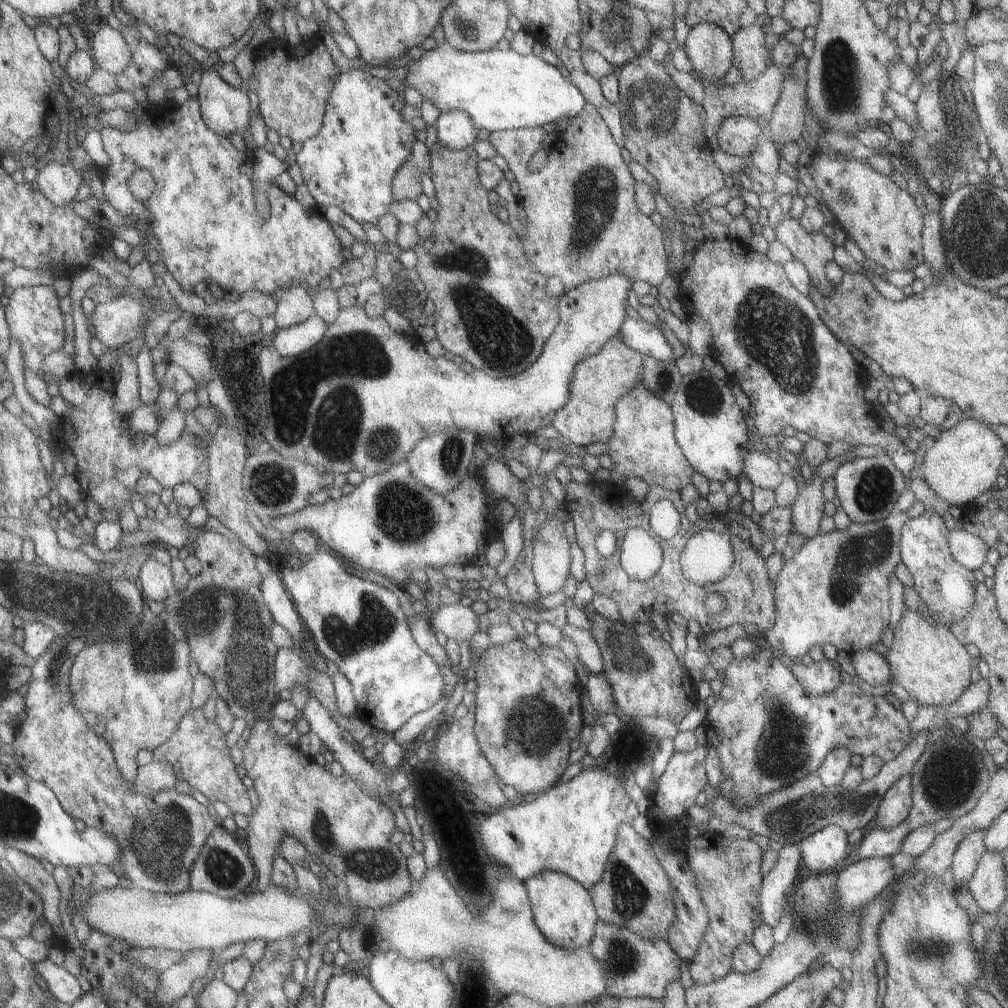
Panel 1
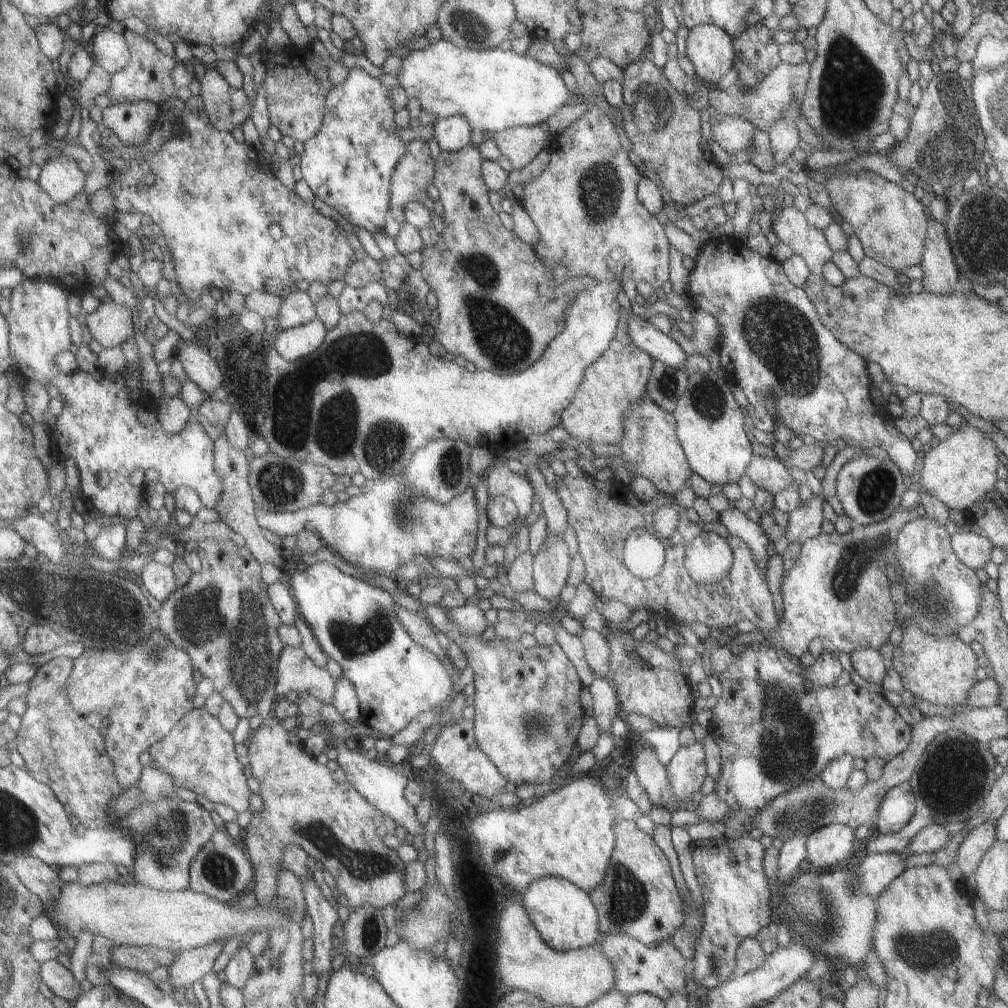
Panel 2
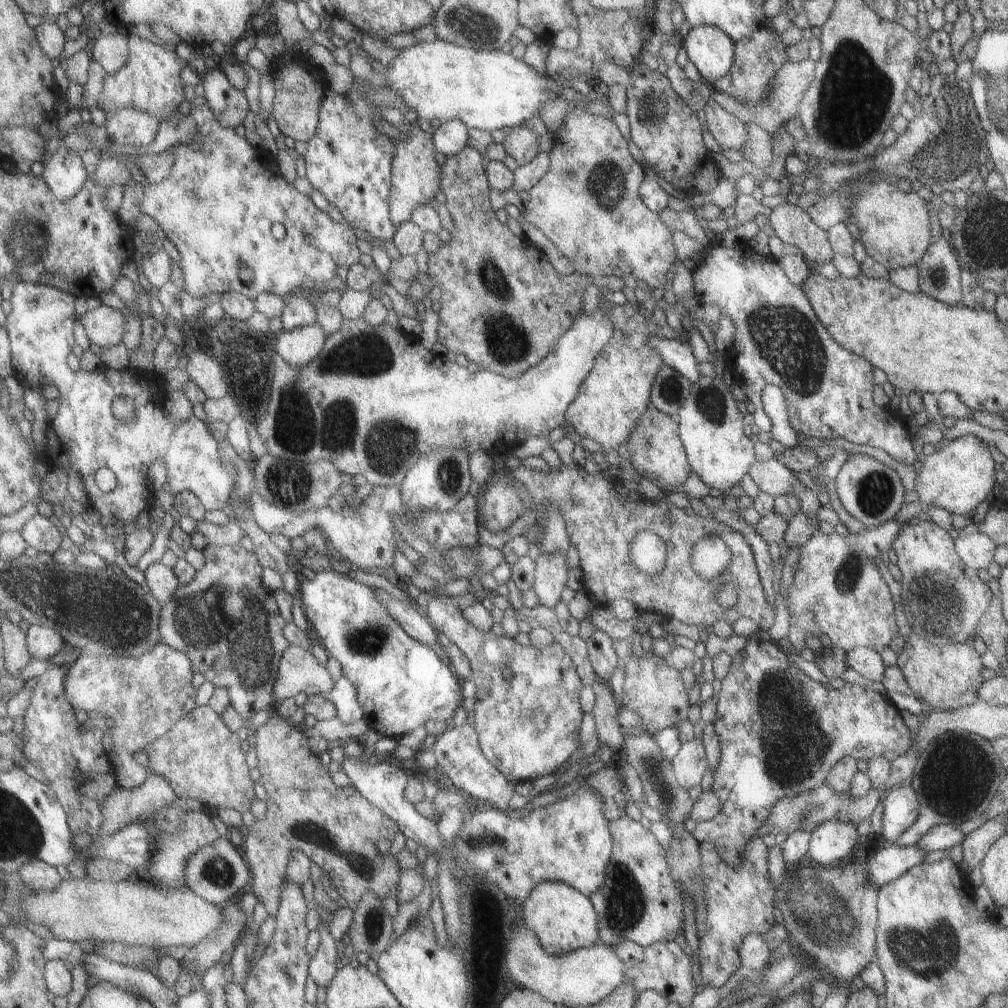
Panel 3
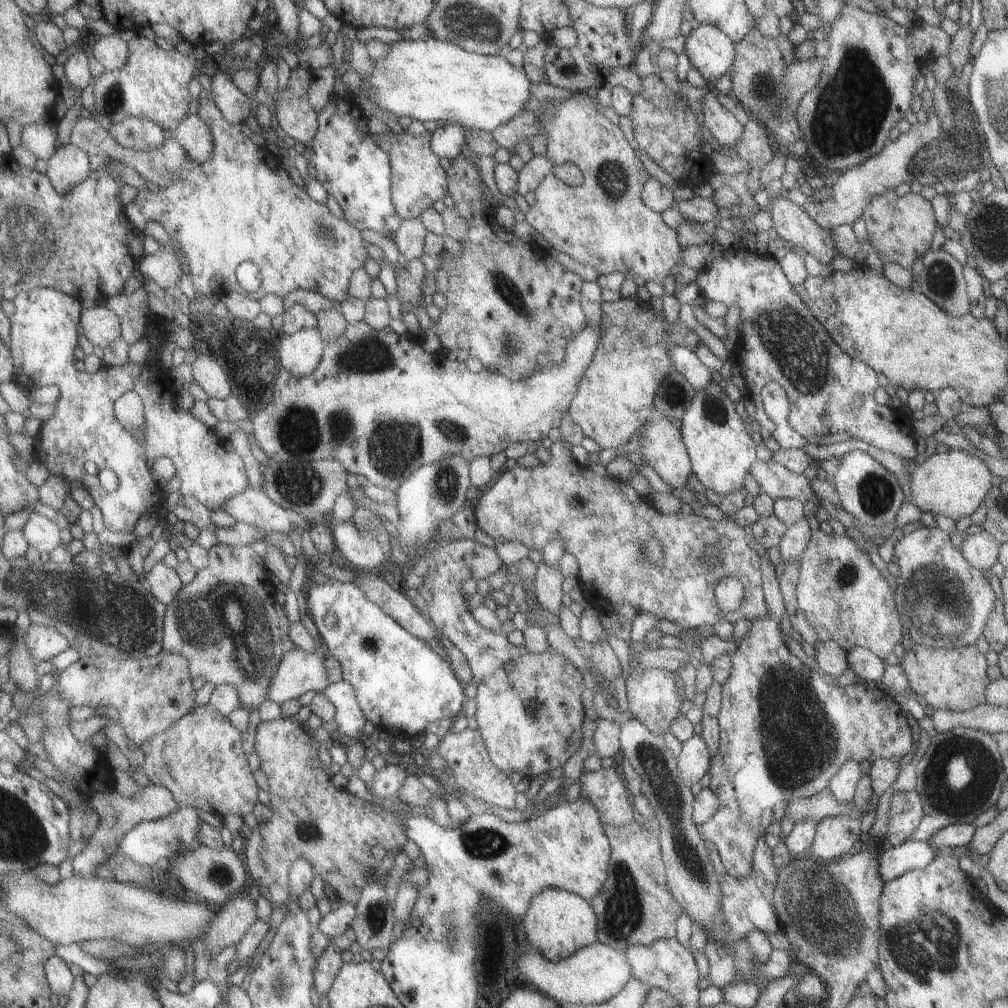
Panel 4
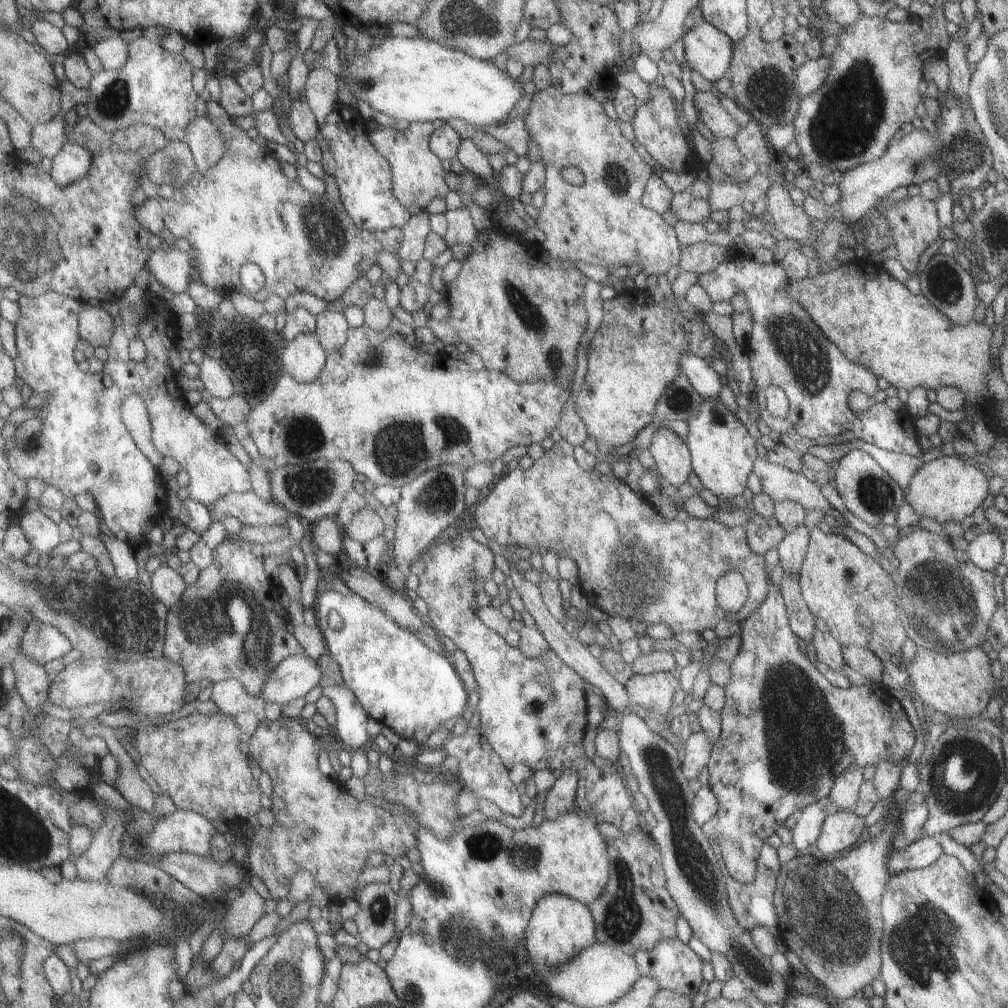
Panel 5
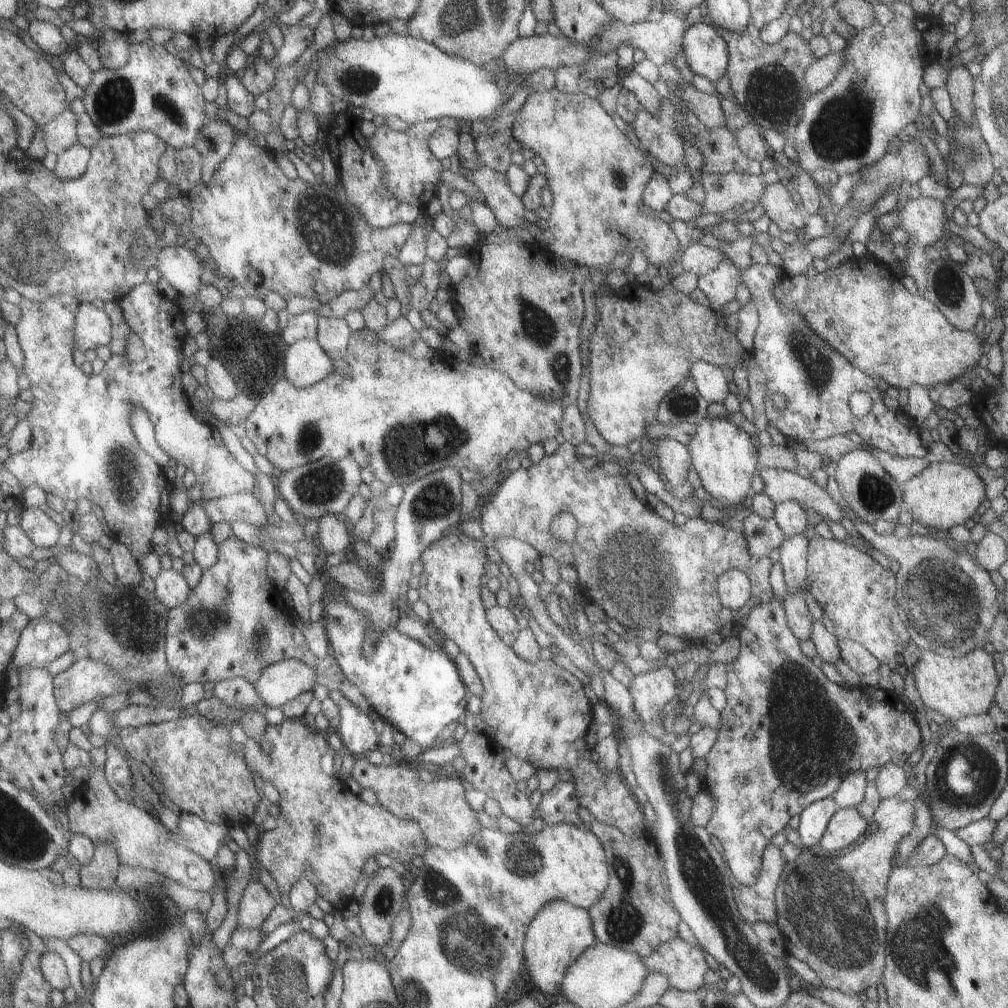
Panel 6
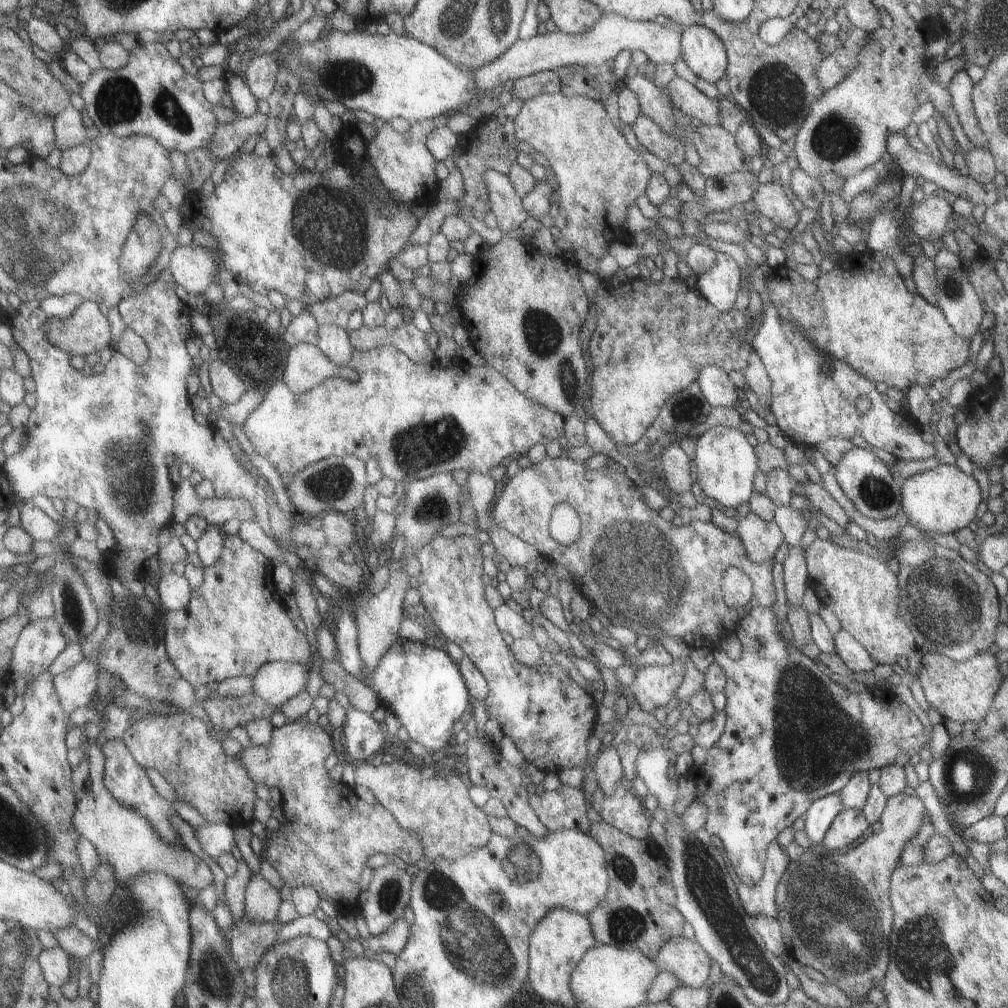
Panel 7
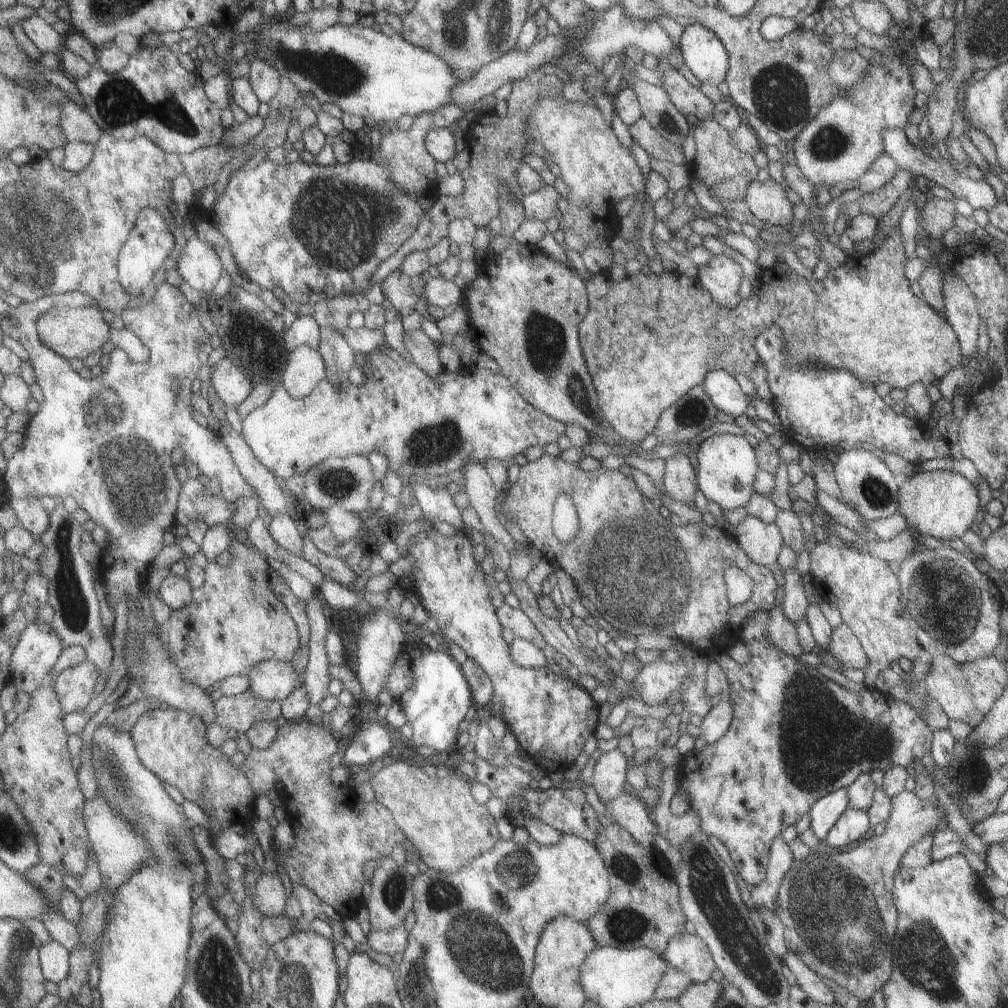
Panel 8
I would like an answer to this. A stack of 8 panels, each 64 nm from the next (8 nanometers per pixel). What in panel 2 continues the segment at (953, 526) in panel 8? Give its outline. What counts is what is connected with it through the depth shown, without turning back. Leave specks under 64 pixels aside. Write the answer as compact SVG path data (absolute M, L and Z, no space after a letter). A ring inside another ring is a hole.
M964 422L950 438L941 440L922 458L924 467L920 478L916 480L919 482L918 490L934 495L947 509L969 513L974 502L985 498L994 488L996 470L1001 464L998 461L999 454L994 441L986 433Z

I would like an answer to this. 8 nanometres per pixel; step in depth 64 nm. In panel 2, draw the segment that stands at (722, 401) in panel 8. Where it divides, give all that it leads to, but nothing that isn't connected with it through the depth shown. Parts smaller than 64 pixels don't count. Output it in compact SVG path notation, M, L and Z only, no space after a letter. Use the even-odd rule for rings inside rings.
M623 289L616 295L616 301L621 308L624 307L629 311L627 332L634 344L651 354L656 361L683 370L683 364L690 355L680 347L680 343L652 327L648 320L635 315L631 308L631 301Z

